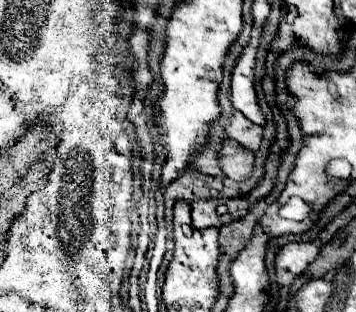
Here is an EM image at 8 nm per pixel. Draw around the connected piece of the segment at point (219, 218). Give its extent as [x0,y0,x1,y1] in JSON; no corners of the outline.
[192,201,226,229]

